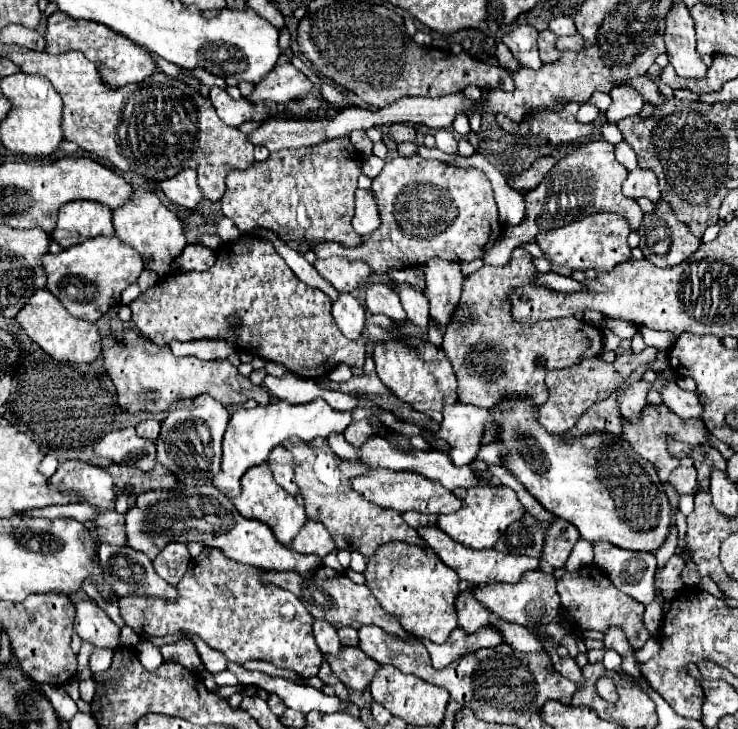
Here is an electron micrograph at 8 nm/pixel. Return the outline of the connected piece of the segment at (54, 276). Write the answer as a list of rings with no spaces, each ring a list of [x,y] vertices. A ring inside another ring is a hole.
[[[96,237],[54,255],[42,257],[46,273],[46,289],[68,309],[70,315],[84,321],[98,321],[112,307],[120,305],[122,291],[132,285],[144,269],[144,261],[136,251],[124,247],[116,237]]]

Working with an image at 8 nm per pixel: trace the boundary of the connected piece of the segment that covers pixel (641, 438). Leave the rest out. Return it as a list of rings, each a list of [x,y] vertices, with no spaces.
[[[646,405],[644,411],[640,413],[640,419],[636,423],[628,421],[626,417],[622,417],[622,435],[620,435],[624,441],[628,441],[632,445],[632,449],[646,461],[650,461],[656,471],[658,471],[658,477],[660,481],[664,483],[670,475],[670,471],[674,467],[678,467],[680,459],[670,455],[668,451],[668,445],[666,445],[666,437],[672,437],[676,441],[682,441],[682,443],[690,443],[690,445],[710,445],[710,433],[704,425],[702,419],[680,419],[678,415],[672,415],[672,411],[668,411],[668,407],[664,405]]]

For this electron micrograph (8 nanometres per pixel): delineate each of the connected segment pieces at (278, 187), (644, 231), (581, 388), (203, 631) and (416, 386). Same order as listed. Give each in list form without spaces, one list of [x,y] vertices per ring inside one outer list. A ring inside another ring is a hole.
[[[350,137],[318,143],[314,147],[282,149],[269,155],[263,162],[255,162],[244,171],[230,171],[226,177],[226,191],[220,199],[222,211],[230,217],[240,233],[252,233],[254,229],[270,229],[278,233],[286,243],[298,241],[340,241],[342,245],[360,245],[360,235],[352,231],[354,193],[358,189],[358,177],[362,169],[362,155],[352,147]]]
[[[658,199],[654,213],[646,213],[638,235],[644,257],[658,267],[680,265],[702,243],[688,233],[684,223],[676,219],[676,213],[662,199]]]
[[[646,347],[642,353],[624,353],[618,355],[614,363],[606,363],[602,359],[584,359],[576,367],[568,367],[564,371],[550,371],[546,375],[546,387],[550,391],[548,401],[538,409],[538,423],[552,435],[566,433],[572,429],[578,421],[578,417],[590,409],[594,403],[606,399],[612,395],[614,389],[618,389],[640,365],[654,363],[660,349]]]
[[[206,547],[190,561],[186,575],[178,583],[178,597],[174,601],[122,597],[118,603],[120,615],[140,637],[164,637],[190,631],[212,649],[224,653],[228,661],[244,665],[250,659],[262,659],[276,667],[292,669],[304,679],[314,677],[324,657],[312,639],[312,615],[290,591],[262,585],[258,581],[260,573],[256,567],[224,559],[220,551]]]
[[[418,337],[394,339],[378,343],[374,349],[374,363],[380,381],[404,403],[412,405],[416,411],[428,415],[436,423],[442,419],[444,405],[458,401],[456,377],[452,365],[440,347],[434,347]]]

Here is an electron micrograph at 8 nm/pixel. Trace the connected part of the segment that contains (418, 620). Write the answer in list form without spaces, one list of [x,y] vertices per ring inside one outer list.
[[[390,541],[366,557],[366,587],[372,591],[380,607],[396,617],[400,627],[414,637],[424,637],[434,643],[444,643],[458,627],[454,601],[460,593],[456,571],[448,569],[430,547]]]

